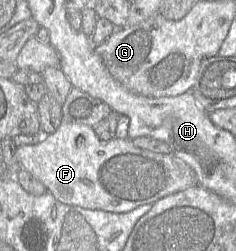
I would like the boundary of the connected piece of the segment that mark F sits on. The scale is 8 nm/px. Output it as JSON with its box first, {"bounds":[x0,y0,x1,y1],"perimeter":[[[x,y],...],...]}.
{"bounds":[16,122,198,213],"perimeter":[[[62,122],[59,128],[42,142],[17,147],[16,156],[20,167],[44,184],[47,192],[57,200],[86,209],[126,213],[198,185],[196,174],[191,167],[172,153],[161,154],[138,148],[128,137],[103,141],[91,126],[80,123]]]}

